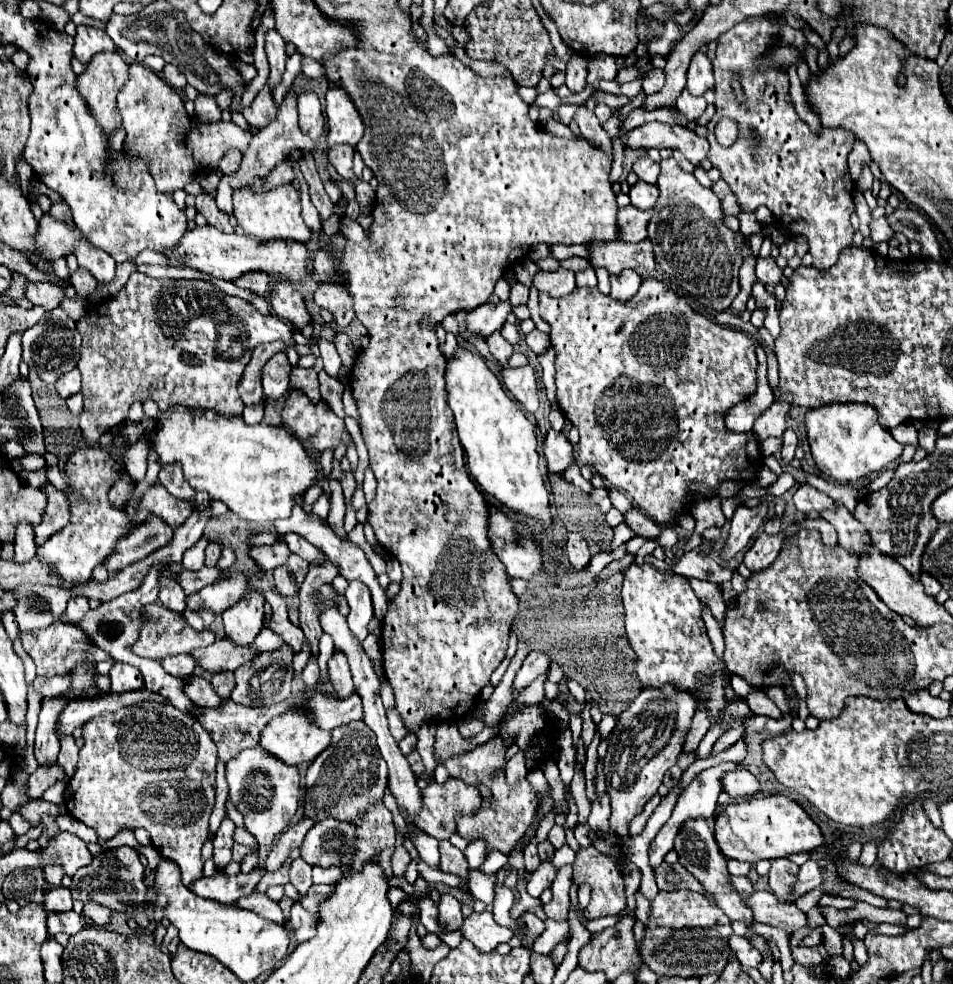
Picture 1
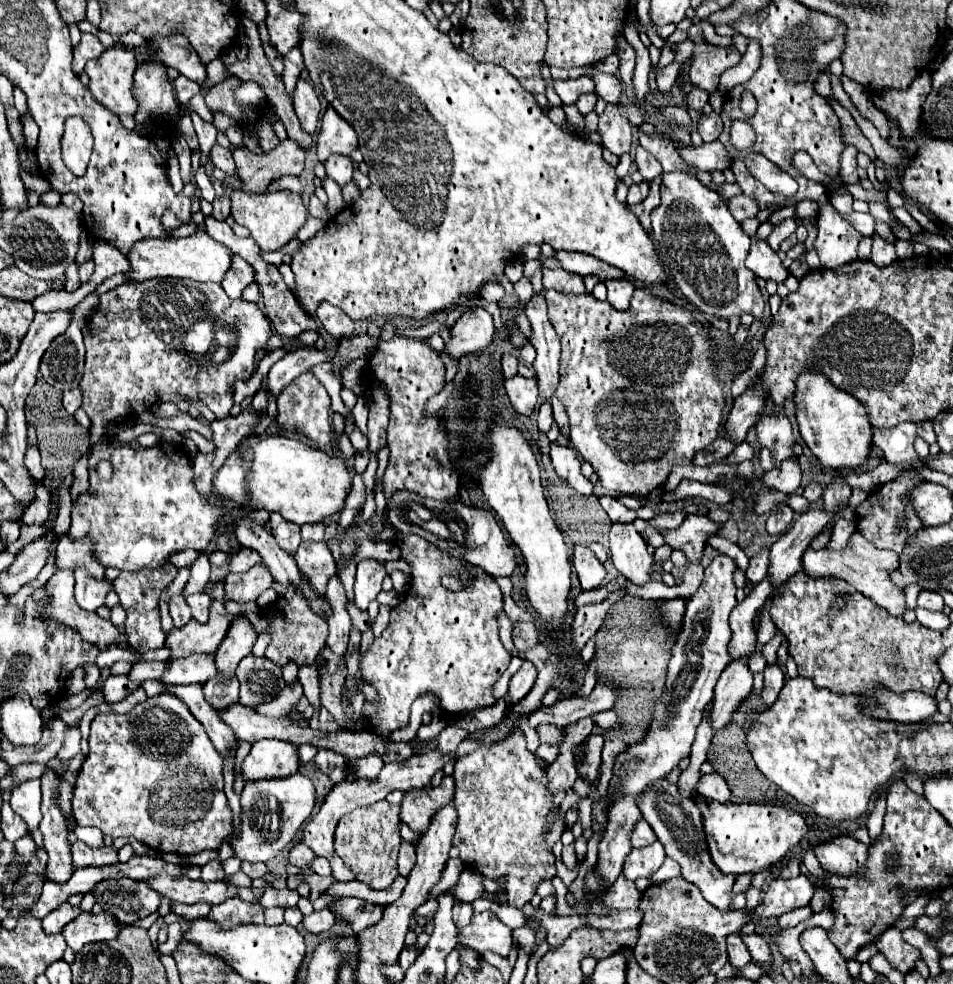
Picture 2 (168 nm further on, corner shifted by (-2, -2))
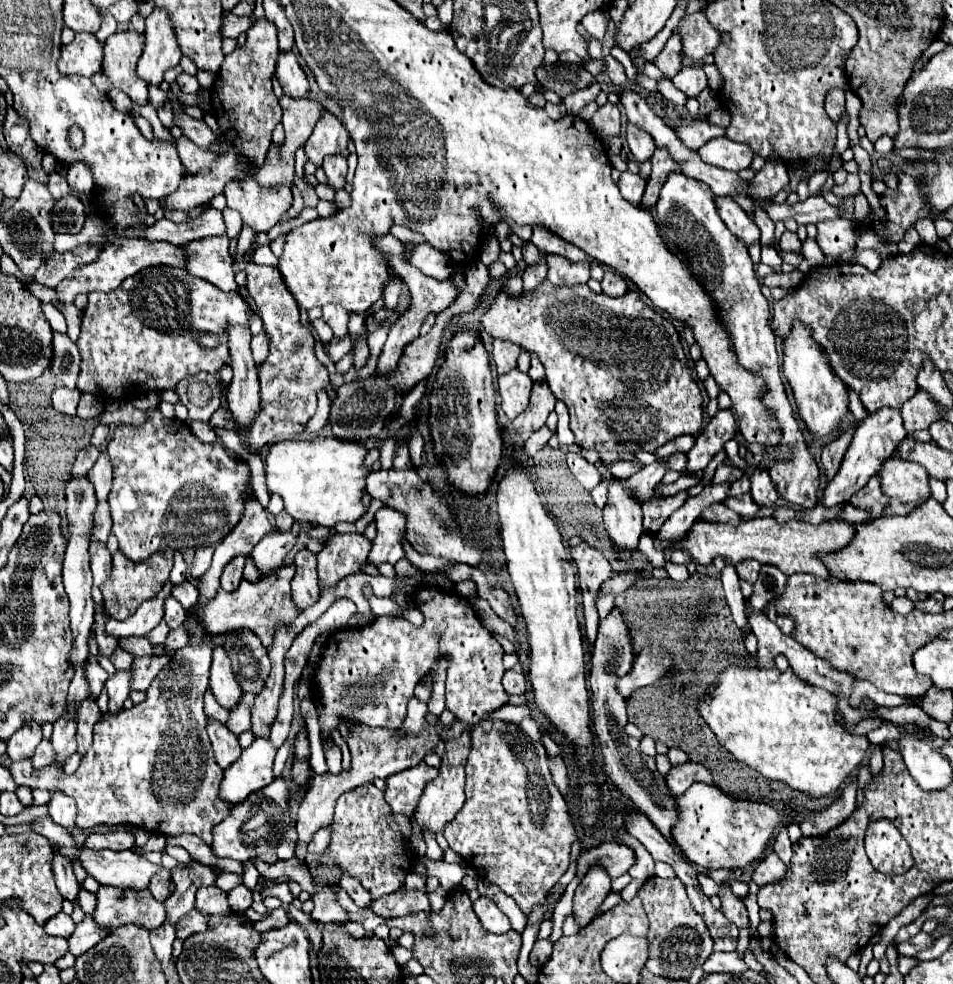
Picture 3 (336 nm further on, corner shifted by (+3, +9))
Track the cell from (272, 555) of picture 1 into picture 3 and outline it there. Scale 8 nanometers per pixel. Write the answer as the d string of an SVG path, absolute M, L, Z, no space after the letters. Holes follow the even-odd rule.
M239 555L227 563L227 567L223 569L223 575L221 575L221 587L225 591L235 591L239 587L241 579L243 579L245 561L247 561L247 555Z

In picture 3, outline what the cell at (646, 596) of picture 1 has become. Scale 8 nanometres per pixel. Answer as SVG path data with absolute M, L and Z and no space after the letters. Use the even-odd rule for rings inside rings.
M619 483L609 487L607 505L603 509L603 523L615 551L629 553L637 549L639 537L643 535L641 503L629 489Z

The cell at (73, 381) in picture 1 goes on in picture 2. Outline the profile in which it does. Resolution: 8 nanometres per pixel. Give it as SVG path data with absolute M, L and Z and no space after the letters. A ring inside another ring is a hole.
M78 388L64 392L62 404L64 404L64 408L66 408L68 414L74 414L74 412L80 408L80 404L82 404L82 392L80 392Z

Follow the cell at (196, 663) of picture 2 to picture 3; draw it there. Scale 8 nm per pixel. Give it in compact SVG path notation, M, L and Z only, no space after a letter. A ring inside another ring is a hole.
M165 651L163 655L145 655L141 659L133 661L133 683L131 689L133 691L147 691L151 681L155 679L155 675L165 669L171 659L175 657L175 651Z

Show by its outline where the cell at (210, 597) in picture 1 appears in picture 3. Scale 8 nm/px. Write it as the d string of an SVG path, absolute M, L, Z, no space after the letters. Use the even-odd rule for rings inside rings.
M275 531L263 537L263 541L259 541L253 547L251 559L255 561L259 573L267 575L283 565L283 559L293 545L295 545L295 537L289 531Z

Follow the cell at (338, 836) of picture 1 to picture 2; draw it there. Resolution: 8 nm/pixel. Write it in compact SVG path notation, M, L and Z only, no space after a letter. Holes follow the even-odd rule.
M294 844L288 854L288 862L298 868L306 868L312 862L312 858L314 858L314 852L306 844Z

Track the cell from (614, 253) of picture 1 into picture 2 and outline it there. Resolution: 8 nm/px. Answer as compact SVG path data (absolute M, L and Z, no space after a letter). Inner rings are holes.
M556 252L556 258L560 262L560 266L572 274L580 274L580 276L588 276L588 274L596 274L600 276L602 282L612 280L612 278L622 278L624 274L618 268L612 268L610 264L604 264L600 260L596 260L594 256L588 254L578 254L578 252Z

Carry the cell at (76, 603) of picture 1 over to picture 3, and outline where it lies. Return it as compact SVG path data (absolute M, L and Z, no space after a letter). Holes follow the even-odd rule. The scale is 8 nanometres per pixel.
M91 543L89 547L91 557L91 573L93 573L93 585L101 587L109 575L111 575L111 553L107 551L105 543Z

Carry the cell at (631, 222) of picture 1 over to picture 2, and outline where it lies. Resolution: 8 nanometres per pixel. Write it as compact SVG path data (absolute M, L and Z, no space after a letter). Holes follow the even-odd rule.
M658 176L656 180L652 180L652 182L648 182L650 184L650 194L648 194L648 198L644 200L644 202L640 202L640 204L636 204L636 206L630 206L630 210L634 210L634 214L638 216L638 220L642 222L642 226L650 232L650 214L652 214L652 210L660 204L660 180L662 180L662 176Z

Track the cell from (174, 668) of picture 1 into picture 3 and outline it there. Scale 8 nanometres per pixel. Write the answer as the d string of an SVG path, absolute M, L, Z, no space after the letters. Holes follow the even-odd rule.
M125 669L125 671L115 671L115 675L111 675L105 683L107 693L109 693L109 711L119 711L123 701L129 697L129 685L133 681L133 669Z

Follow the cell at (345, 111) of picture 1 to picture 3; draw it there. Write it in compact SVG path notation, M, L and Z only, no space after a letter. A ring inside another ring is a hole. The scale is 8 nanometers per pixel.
M323 109L313 129L313 135L305 143L305 153L309 161L321 167L323 157L347 151L347 143L349 143L349 133L345 125L329 109Z

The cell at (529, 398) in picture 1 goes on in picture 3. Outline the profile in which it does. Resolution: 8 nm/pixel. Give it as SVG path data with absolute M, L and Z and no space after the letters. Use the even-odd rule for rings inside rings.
M511 369L509 373L499 375L499 393L503 399L501 407L509 419L515 419L529 405L531 385L531 377L519 369Z

